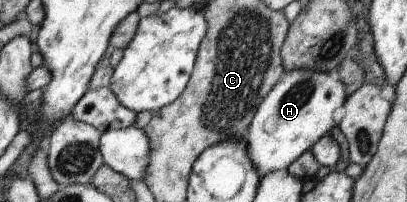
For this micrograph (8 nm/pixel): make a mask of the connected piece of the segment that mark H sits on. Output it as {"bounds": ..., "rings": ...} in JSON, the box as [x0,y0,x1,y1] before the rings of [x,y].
{"bounds":[246,69,347,176],"rings":[[[291,69],[282,72],[280,79],[258,104],[256,113],[246,129],[247,154],[257,167],[260,176],[287,168],[301,153],[309,150],[323,135],[329,134],[334,124],[334,111],[342,107],[347,93],[345,83],[337,70],[314,71],[313,69]]]}

